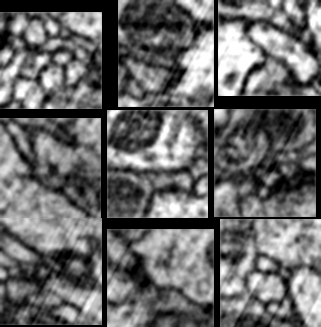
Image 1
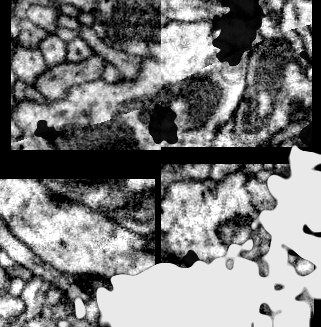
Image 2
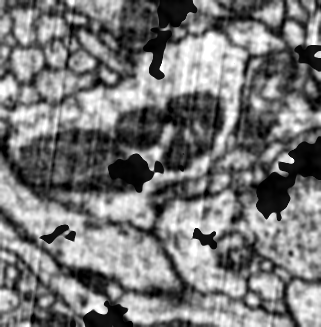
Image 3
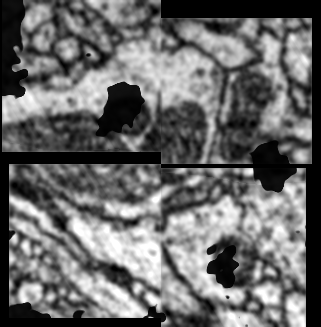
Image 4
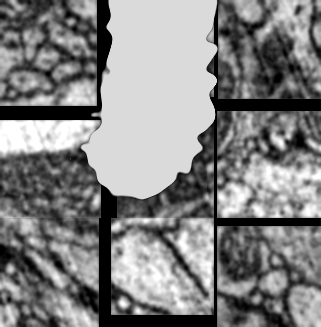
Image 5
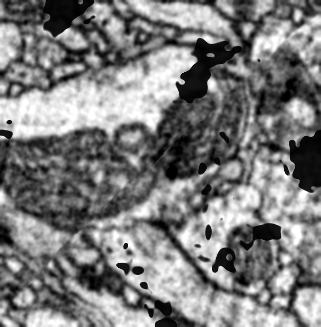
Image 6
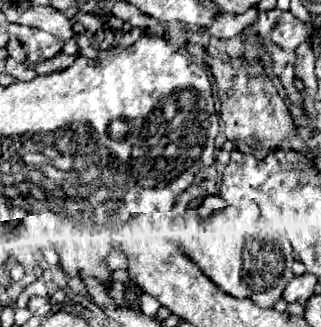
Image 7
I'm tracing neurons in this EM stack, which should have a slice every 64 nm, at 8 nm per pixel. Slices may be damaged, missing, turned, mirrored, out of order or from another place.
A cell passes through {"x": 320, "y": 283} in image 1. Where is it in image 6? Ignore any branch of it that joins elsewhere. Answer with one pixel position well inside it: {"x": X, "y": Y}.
{"x": 316, "y": 307}

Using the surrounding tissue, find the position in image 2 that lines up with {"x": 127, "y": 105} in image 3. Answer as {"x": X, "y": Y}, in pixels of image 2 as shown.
{"x": 123, "y": 96}

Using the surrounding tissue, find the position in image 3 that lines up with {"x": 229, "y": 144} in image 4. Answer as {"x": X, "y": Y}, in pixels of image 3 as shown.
{"x": 251, "y": 127}

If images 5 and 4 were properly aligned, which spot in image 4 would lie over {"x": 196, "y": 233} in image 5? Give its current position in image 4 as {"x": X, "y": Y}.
{"x": 188, "y": 237}

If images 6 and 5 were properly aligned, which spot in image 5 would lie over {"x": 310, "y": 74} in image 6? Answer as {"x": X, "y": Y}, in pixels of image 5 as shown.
{"x": 304, "y": 59}

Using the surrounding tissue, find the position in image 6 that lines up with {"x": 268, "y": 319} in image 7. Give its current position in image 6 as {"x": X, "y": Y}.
{"x": 255, "y": 312}

